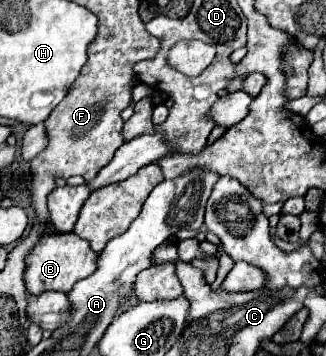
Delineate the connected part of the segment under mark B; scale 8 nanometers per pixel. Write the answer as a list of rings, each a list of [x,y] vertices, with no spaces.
[[[74,232],[70,234],[44,234],[42,240],[30,250],[30,256],[26,256],[26,290],[28,294],[42,294],[46,290],[60,290],[70,292],[70,288],[90,276],[96,268],[98,254],[90,248],[90,244],[82,238],[78,238]]]

